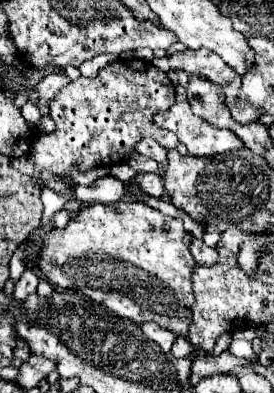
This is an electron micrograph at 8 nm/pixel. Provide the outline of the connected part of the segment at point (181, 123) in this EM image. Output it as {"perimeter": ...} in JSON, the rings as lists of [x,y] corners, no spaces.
{"perimeter":[[[182,86],[176,88],[176,102],[168,112],[160,112],[154,116],[154,124],[166,128],[178,136],[178,140],[188,148],[192,156],[212,156],[228,150],[238,150],[244,144],[230,130],[220,130],[194,116],[186,90]]]}

